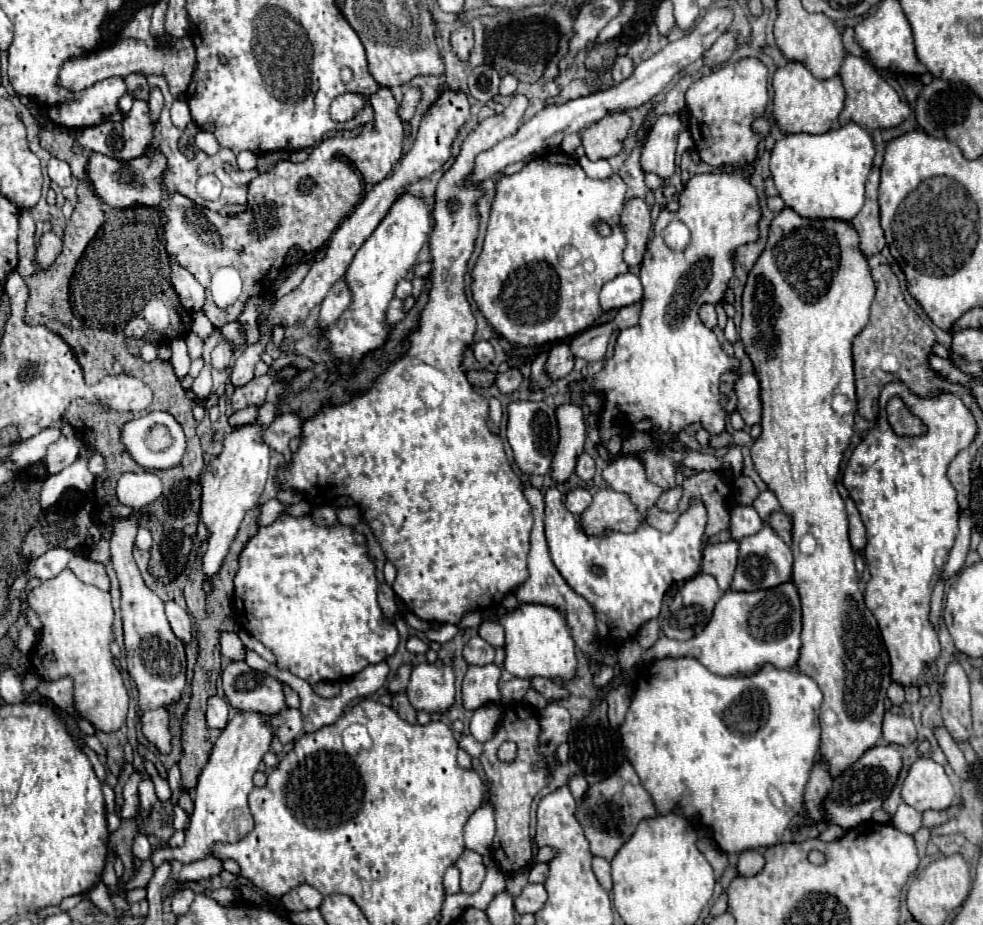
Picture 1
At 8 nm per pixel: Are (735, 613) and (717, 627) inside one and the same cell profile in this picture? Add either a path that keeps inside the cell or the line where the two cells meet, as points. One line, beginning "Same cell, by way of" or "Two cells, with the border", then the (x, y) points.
Same cell, by way of (727, 619)

